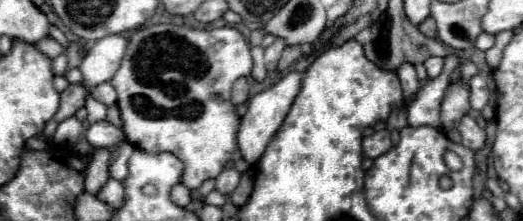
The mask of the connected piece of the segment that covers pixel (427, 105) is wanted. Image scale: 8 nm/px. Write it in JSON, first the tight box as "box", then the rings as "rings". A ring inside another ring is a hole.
{"box":[407,55,461,127],"rings":[[[455,55],[447,57],[443,75],[429,79],[427,85],[423,85],[417,91],[415,101],[407,107],[407,121],[411,127],[421,127],[421,125],[439,127],[439,107],[447,89],[447,71],[451,71],[451,67],[457,67],[459,63],[461,63],[459,57]]]}

